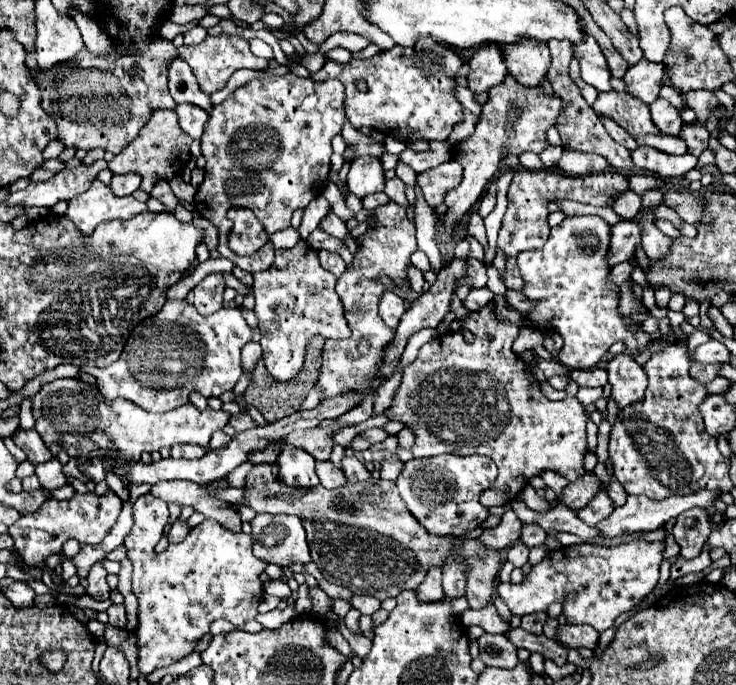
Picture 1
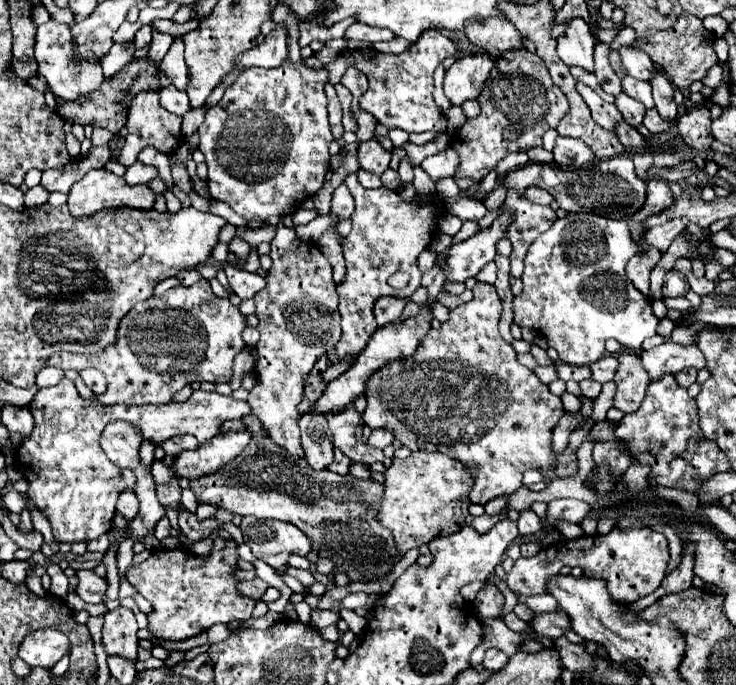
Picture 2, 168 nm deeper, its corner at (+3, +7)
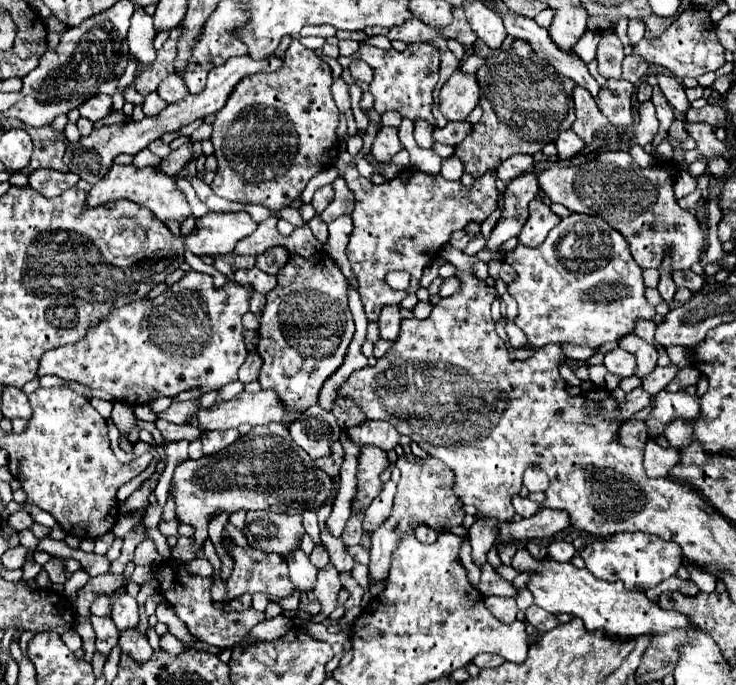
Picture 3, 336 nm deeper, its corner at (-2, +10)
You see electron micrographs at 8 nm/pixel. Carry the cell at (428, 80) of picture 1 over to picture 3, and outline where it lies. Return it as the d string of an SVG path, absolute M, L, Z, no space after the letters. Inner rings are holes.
M418 42L410 44L404 52L398 52L394 48L380 50L374 46L362 44L358 52L352 56L338 56L338 62L342 68L348 68L354 60L364 60L374 70L374 80L370 82L370 94L374 96L374 110L378 114L384 114L386 110L398 112L402 118L408 118L412 122L426 120L432 126L436 124L432 116L432 92L438 82L438 68L440 68L440 50L434 44Z

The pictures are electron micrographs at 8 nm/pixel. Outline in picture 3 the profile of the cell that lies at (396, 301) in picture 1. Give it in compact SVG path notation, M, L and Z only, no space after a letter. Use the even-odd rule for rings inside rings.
M384 306L380 312L380 320L378 320L380 338L388 338L388 340L396 338L400 332L400 322L402 322L400 306Z

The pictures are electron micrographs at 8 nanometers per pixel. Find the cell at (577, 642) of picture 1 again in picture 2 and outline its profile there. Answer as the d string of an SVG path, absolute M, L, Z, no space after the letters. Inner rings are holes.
M535 613L533 619L529 621L531 629L535 629L537 635L547 637L547 639L557 639L565 635L565 631L571 629L571 621L563 613Z

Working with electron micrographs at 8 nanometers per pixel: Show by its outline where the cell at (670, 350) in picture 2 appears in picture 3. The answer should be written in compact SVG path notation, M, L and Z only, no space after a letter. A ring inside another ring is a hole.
M674 362L670 366L656 366L648 376L642 378L642 388L654 396L654 394L664 390L674 380L678 370L680 368Z

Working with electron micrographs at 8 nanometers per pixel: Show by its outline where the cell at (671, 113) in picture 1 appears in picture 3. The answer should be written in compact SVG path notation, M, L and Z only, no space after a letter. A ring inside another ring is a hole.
M644 102L640 104L640 122L636 126L636 142L640 146L652 142L652 138L658 132L658 118L656 118L656 110L652 102Z

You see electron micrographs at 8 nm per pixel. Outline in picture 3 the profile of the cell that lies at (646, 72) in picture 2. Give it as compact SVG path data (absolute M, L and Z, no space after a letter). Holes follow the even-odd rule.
M652 72L652 74L656 76L662 94L676 108L676 112L684 114L688 110L688 100L686 100L686 94L684 94L684 86L674 76L666 76L666 74L660 74L660 72Z

